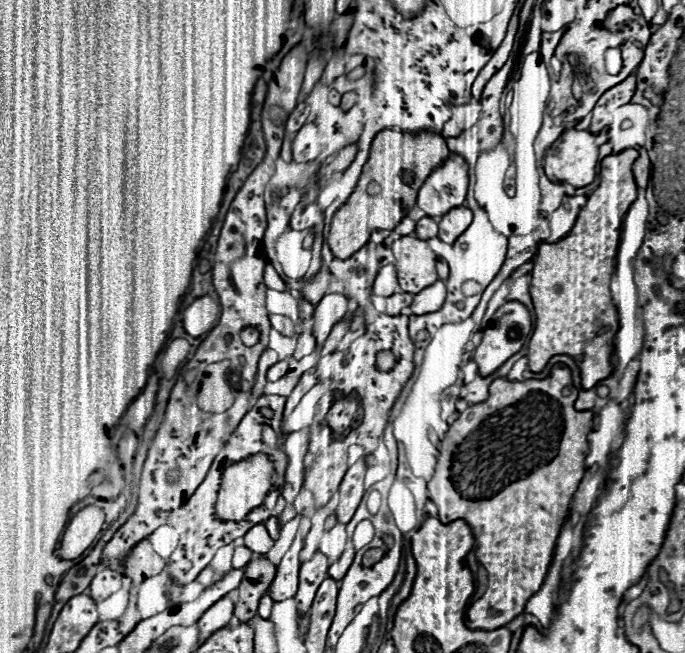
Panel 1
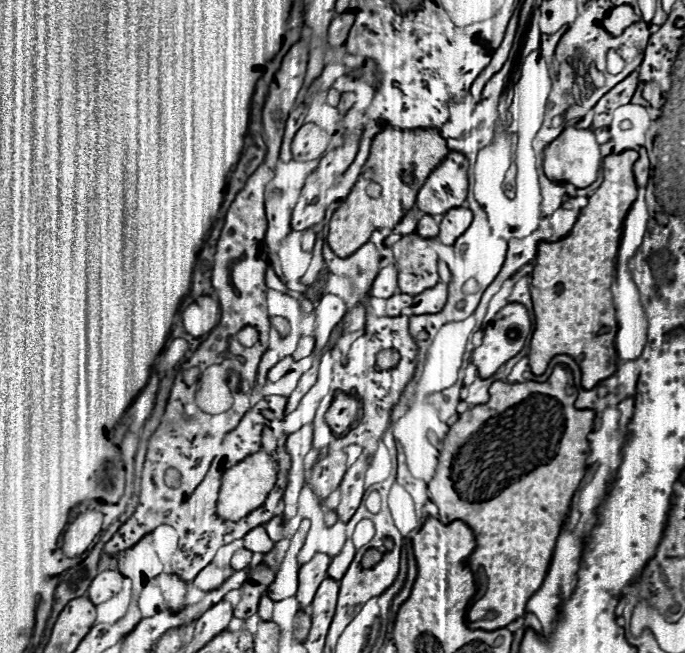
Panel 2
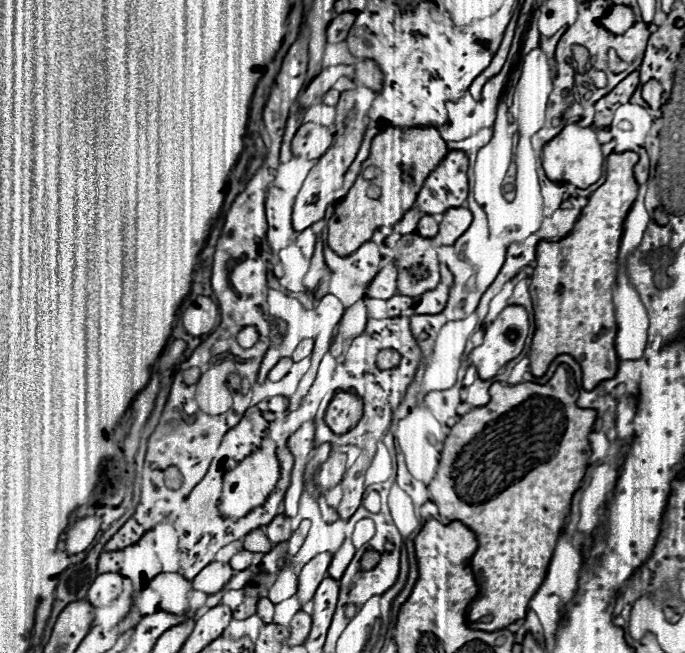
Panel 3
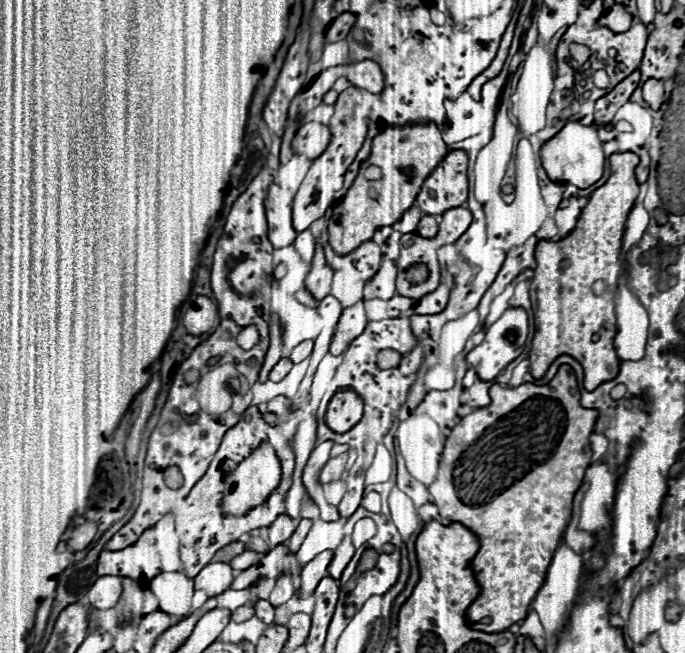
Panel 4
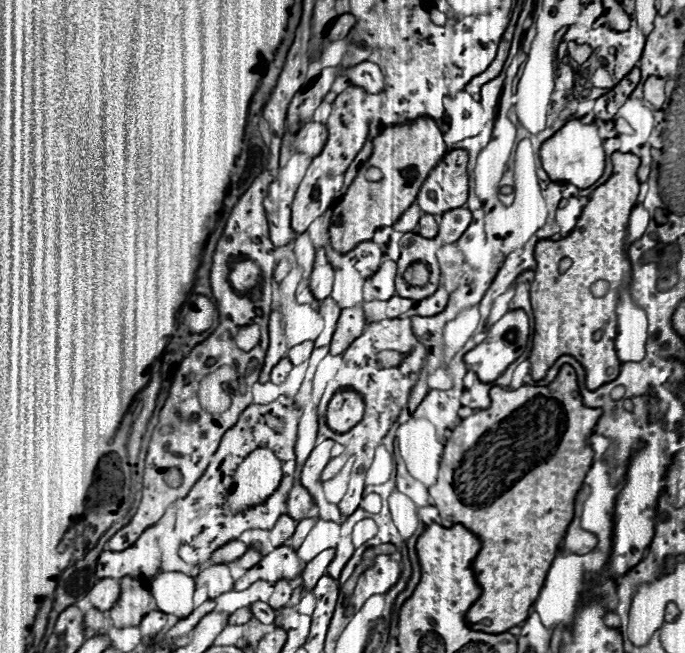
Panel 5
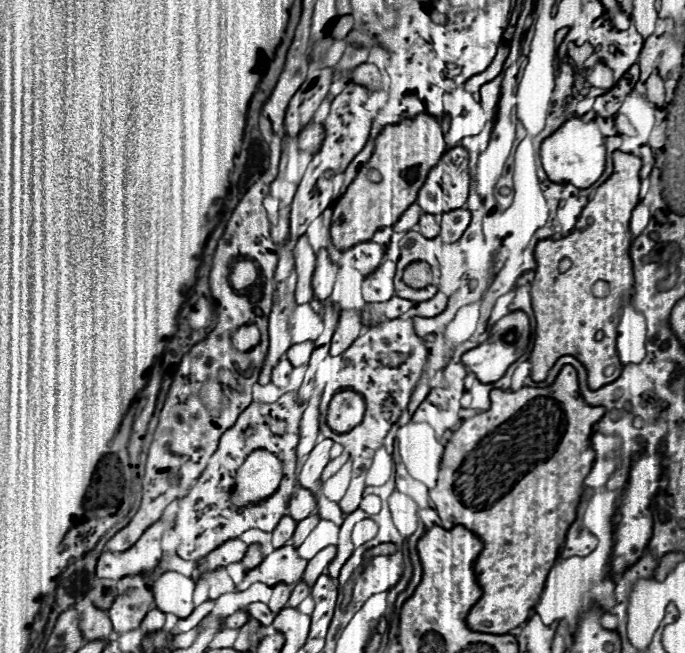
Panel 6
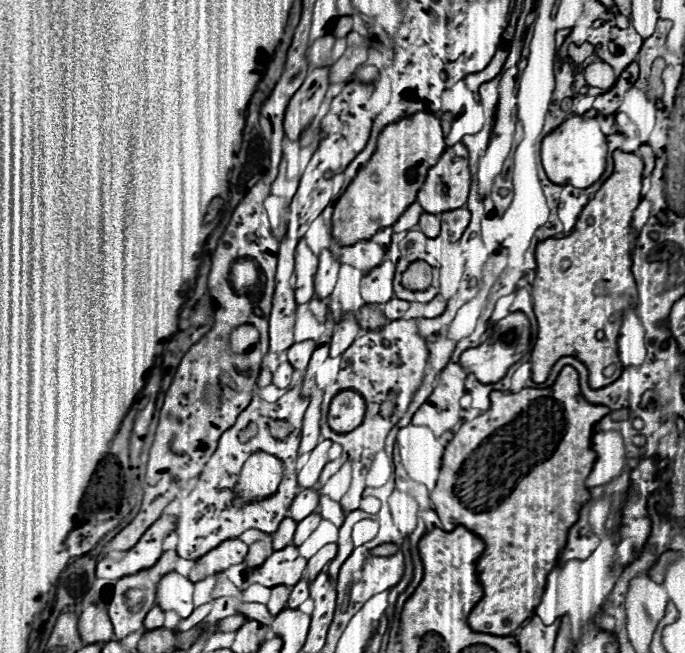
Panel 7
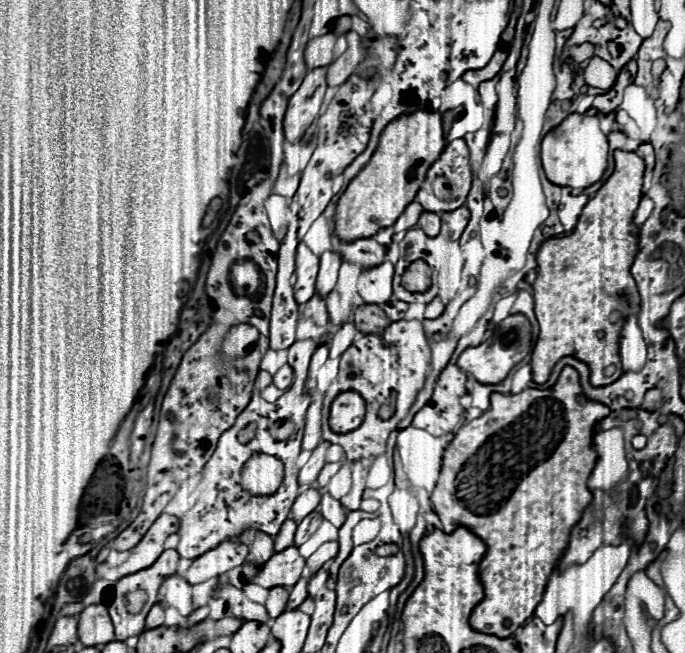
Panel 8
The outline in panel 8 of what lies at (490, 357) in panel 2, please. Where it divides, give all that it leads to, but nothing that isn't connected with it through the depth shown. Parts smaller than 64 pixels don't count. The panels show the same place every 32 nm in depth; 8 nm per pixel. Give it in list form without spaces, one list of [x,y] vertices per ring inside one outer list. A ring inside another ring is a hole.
[[[510,314],[496,326],[494,336],[490,340],[482,342],[480,346],[466,348],[460,354],[458,366],[464,372],[472,374],[480,384],[498,384],[508,376],[512,366],[516,366],[530,352],[530,346],[532,346],[532,332],[530,332],[528,318],[524,314]]]

